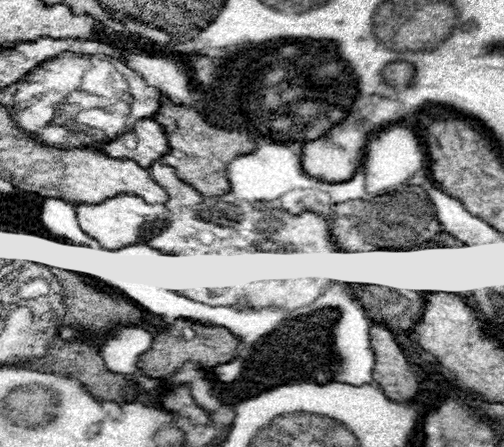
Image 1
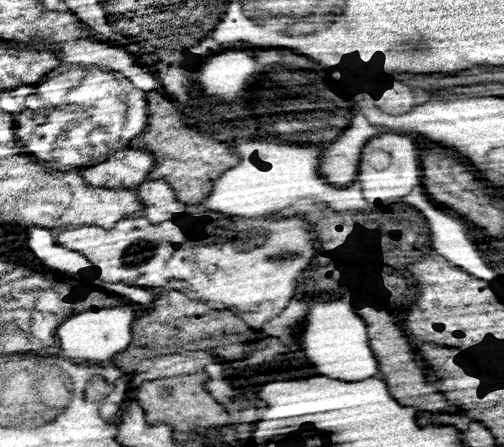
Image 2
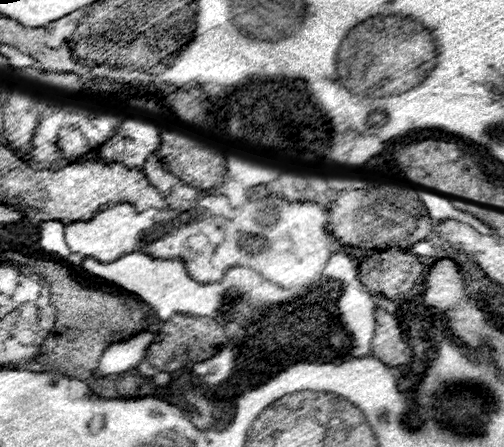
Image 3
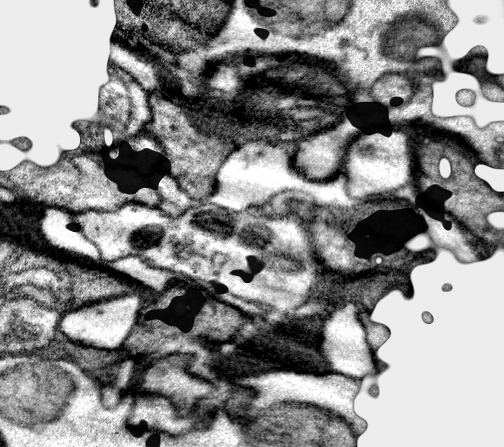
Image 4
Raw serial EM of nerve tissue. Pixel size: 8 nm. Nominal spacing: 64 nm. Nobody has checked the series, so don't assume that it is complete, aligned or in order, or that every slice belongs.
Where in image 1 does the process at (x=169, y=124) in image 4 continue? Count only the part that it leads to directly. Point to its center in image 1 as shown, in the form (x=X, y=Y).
(x=199, y=154)

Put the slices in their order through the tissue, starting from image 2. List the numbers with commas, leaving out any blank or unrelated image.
2, 4, 1, 3

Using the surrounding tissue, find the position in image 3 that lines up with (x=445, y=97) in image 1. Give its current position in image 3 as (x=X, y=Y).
(x=420, y=127)

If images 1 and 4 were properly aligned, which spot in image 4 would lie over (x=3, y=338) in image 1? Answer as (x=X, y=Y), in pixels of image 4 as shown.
(x=4, y=331)

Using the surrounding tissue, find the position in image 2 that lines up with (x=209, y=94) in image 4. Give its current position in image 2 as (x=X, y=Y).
(x=211, y=91)

